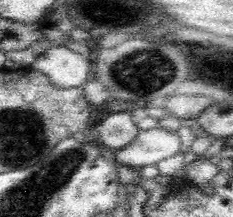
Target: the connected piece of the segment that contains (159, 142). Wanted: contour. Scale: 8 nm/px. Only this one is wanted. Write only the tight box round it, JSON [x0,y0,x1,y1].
[115,128,181,169]

